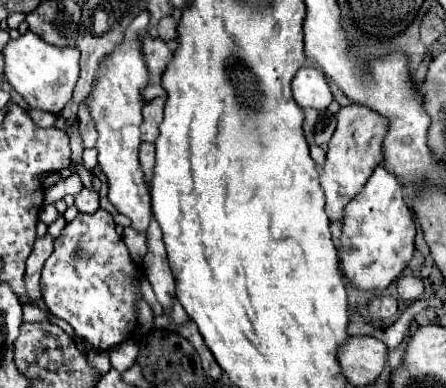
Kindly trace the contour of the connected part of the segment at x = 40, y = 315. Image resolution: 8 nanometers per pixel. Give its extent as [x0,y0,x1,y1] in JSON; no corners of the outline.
[24,303,48,323]

